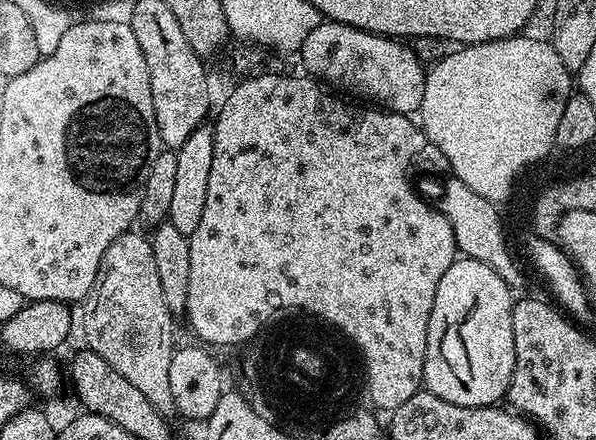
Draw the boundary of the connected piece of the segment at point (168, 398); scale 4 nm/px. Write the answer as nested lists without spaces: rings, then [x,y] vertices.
[[[136,230],[124,232],[110,244],[99,263],[95,284],[85,297],[82,316],[82,330],[85,344],[89,351],[105,358],[110,366],[153,403],[154,408],[162,413],[165,419],[171,419],[177,411],[174,396],[170,387],[170,358],[176,349],[174,342],[174,315],[166,305],[157,273],[151,241],[136,233]]]

